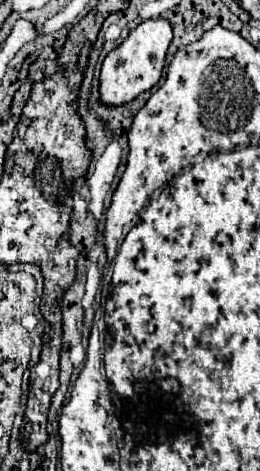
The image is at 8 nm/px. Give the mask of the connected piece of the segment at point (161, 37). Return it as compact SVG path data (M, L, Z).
M164 18L144 20L138 28L134 28L128 38L108 52L100 68L100 102L104 106L124 106L132 102L138 94L154 88L162 76L166 50L172 42L172 26Z

